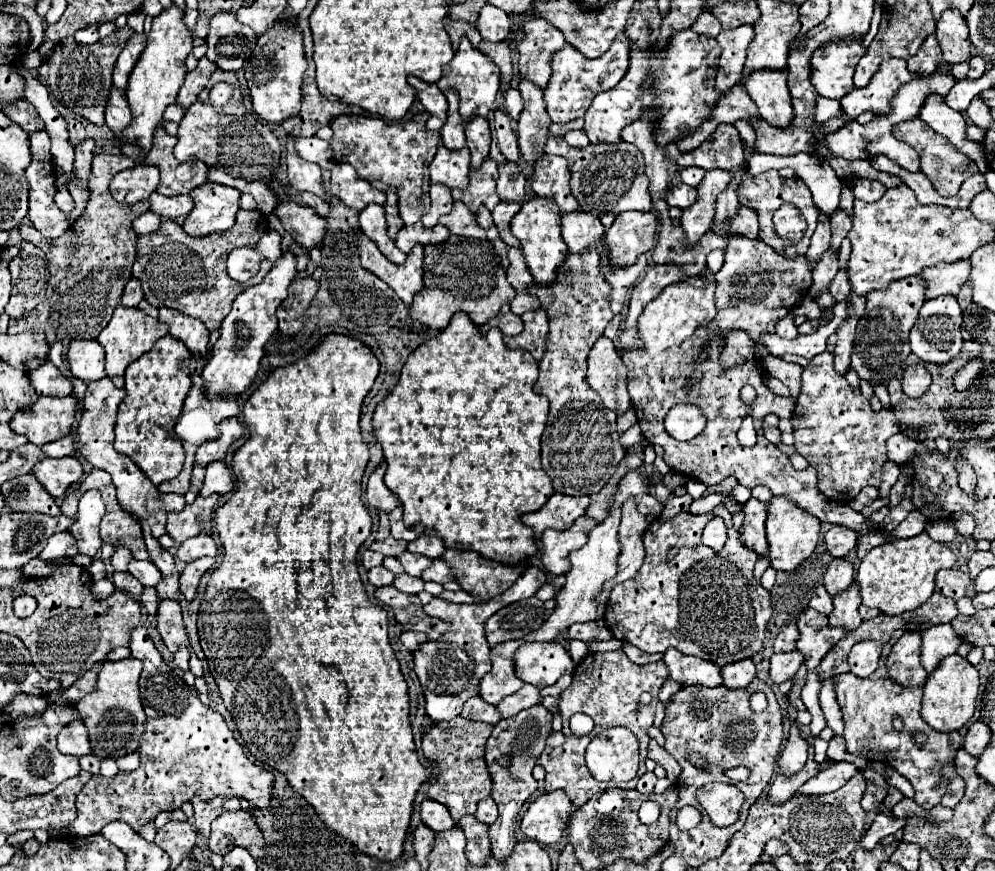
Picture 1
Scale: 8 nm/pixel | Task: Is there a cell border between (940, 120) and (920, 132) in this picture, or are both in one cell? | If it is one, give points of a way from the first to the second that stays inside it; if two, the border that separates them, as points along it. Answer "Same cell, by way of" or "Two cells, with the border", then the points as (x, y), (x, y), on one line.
Two cells, with the border (918, 117), (937, 134), (945, 137), (946, 141), (949, 141), (950, 145), (954, 146), (954, 149), (966, 154), (971, 160), (975, 161)

